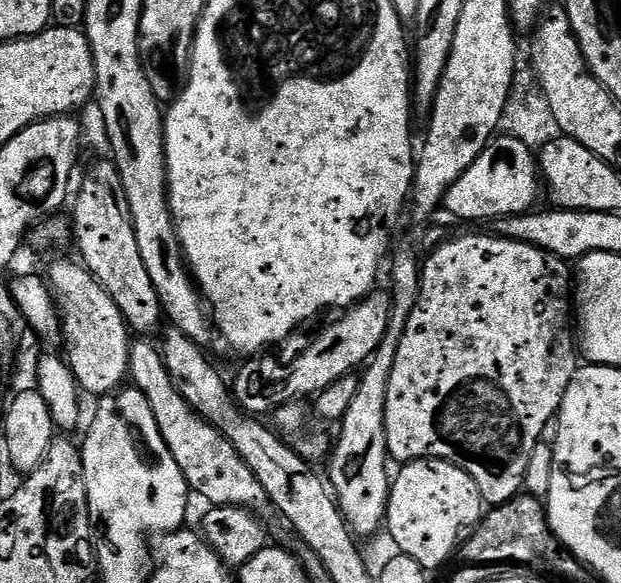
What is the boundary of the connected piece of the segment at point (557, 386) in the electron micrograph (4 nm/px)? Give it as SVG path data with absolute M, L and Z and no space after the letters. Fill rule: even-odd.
M495 233L460 235L457 239L447 239L445 238L433 250L437 251L429 259L423 260L418 301L414 305L414 313L410 313L410 321L406 321L406 333L398 345L394 369L390 369L384 414L386 445L389 456L395 462L397 459L397 464L400 465L412 463L415 459L441 459L458 465L463 471L470 473L485 504L499 505L521 494L526 477L526 465L530 465L530 453L534 453L537 443L545 438L544 430L547 427L549 430L550 424L557 418L566 389L578 370L578 362L576 363L578 343L573 331L574 275L565 260L550 254L549 251L539 251L534 245L504 239Z

